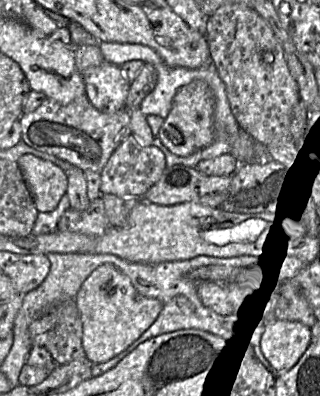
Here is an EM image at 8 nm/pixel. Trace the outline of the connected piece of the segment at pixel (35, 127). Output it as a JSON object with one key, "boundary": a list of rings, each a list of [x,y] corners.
{"boundary":[[[86,94],[75,98],[66,105],[46,98],[35,111],[23,113],[19,118],[19,122],[21,124],[21,141],[29,147],[53,155],[82,171],[98,173],[103,170],[111,154],[119,144],[131,134],[130,114],[127,109],[124,108],[115,113],[103,113],[91,104]]]}

